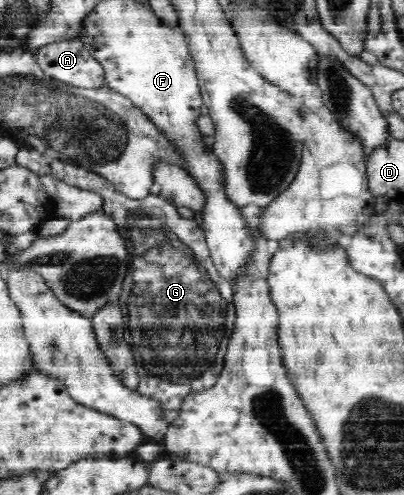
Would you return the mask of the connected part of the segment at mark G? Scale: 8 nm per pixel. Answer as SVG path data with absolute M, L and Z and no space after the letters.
M50 161L50 165L60 181L80 189L92 190L103 197L100 211L113 221L124 241L128 252L128 271L118 300L120 312L124 315L123 339L134 355L139 373L137 392L157 405L161 419L172 423L188 397L212 389L224 370L225 353L232 337L235 337L236 321L239 319L237 309L232 304L235 288L220 275L213 264L199 218L188 219L180 215L173 195L159 192L143 198L131 198L116 191L105 177L86 167L62 161Z

